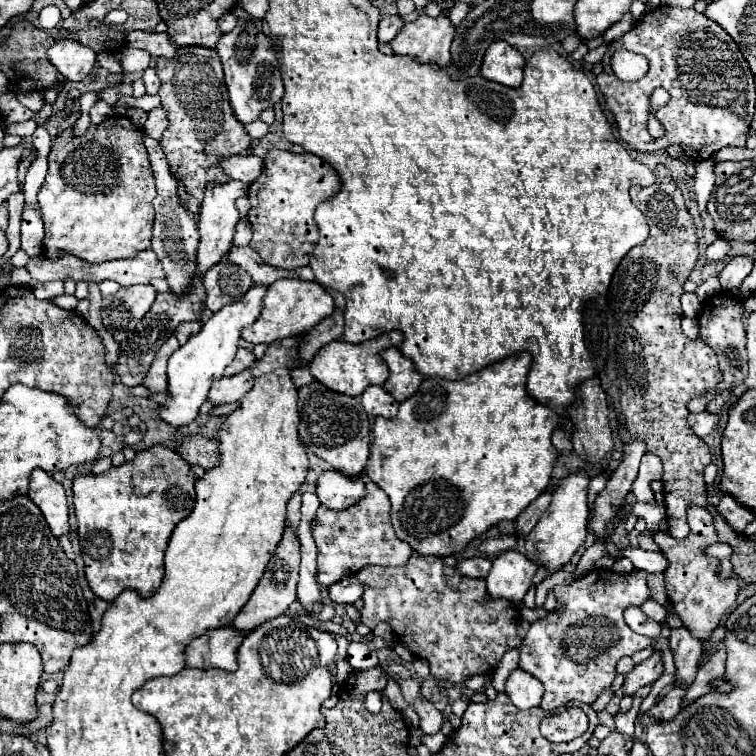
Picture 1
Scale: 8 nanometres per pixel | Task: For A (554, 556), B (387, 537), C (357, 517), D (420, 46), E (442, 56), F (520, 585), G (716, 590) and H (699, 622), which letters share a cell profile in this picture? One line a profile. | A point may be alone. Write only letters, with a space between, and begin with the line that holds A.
A
B C
D E
F
G H

